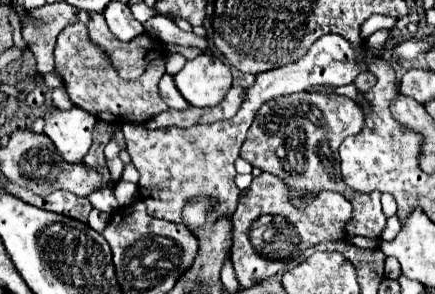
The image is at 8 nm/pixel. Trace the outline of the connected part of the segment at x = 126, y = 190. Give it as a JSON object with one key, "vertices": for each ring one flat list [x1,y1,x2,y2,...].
{"vertices":[[120,180,120,182,114,186,114,194,116,194,120,206,130,204,130,202,136,198,136,192,138,192,138,188,136,188,136,184,132,184,132,182]]}

